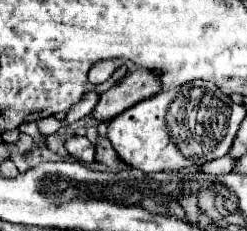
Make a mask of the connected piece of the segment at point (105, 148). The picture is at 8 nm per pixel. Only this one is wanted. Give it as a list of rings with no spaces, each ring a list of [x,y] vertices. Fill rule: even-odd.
[[[97,137],[97,143],[95,143],[95,161],[107,165],[113,171],[129,169],[129,165],[125,165],[123,161],[119,161],[119,157],[115,157],[113,147],[111,147],[111,143],[109,143],[107,137]]]

